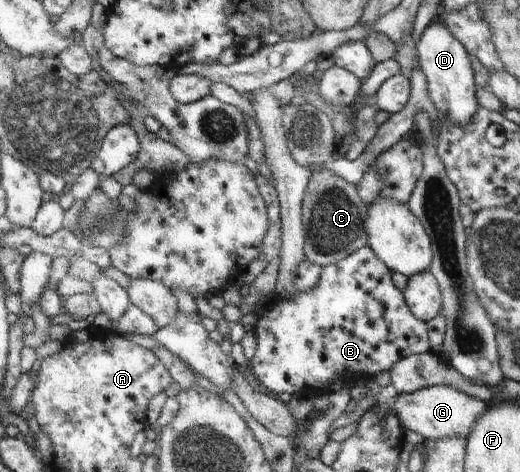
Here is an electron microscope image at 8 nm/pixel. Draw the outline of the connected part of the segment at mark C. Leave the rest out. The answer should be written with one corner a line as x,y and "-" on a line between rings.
319,169
312,173
307,183
302,200
302,227
304,230
304,255
309,262
326,267
339,262
353,254
357,249
366,246
366,230
363,226
366,219
366,204
358,195
354,184
329,169

